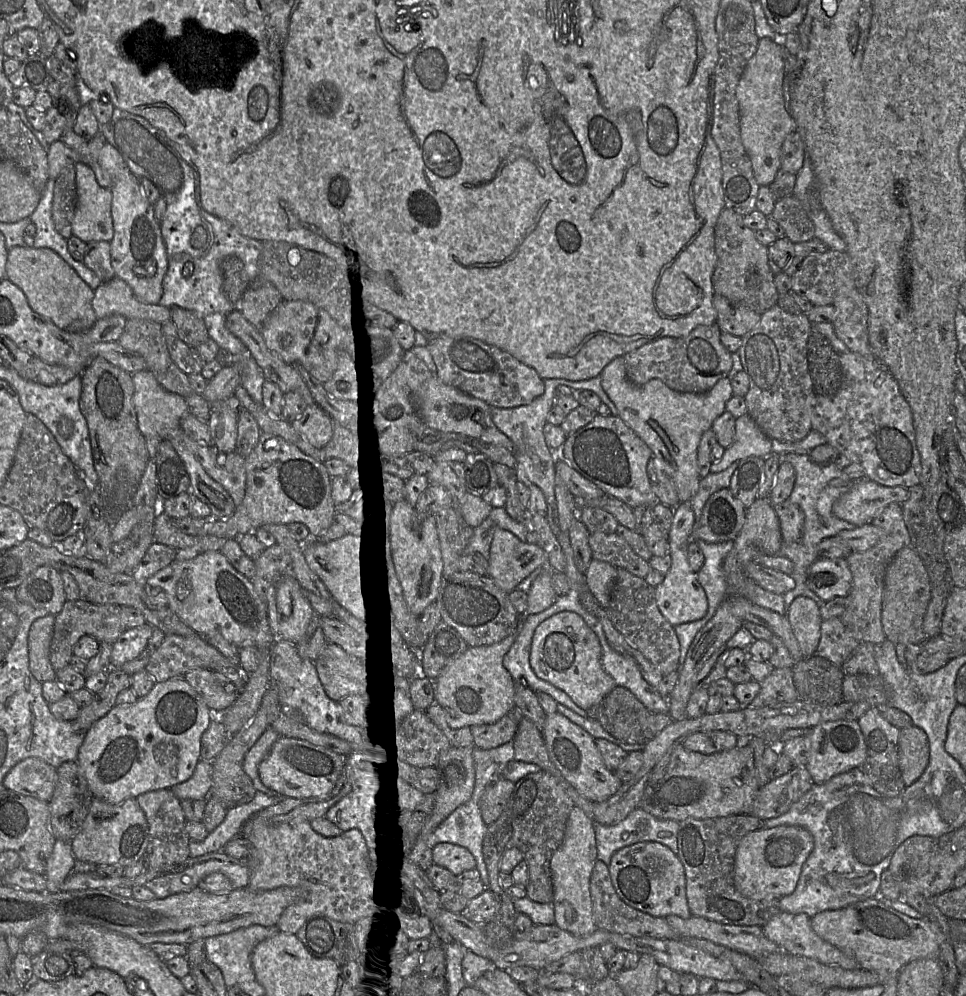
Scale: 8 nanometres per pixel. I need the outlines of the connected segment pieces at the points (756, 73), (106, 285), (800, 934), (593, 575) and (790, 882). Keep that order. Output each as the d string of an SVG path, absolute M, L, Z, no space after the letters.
M759 39L755 54L748 61L736 88L740 112L740 137L750 158L753 173L760 186L770 186L780 170L780 152L786 137L796 130L793 117L786 111L783 97L784 61L781 55L781 39Z
M122 279L102 282L94 291L93 309L97 320L119 314L126 319L144 319L160 324L171 320L170 308L138 301L131 287Z
M780 911L763 927L765 936L776 943L781 951L804 956L826 965L844 969L860 968L851 957L820 938L811 927L811 916Z
M593 558L586 570L586 586L603 608L607 609L609 605L617 571L613 565Z
M800 826L761 827L747 833L739 841L735 855L734 883L737 890L756 901L792 894L797 887L803 864L813 848L812 834Z

